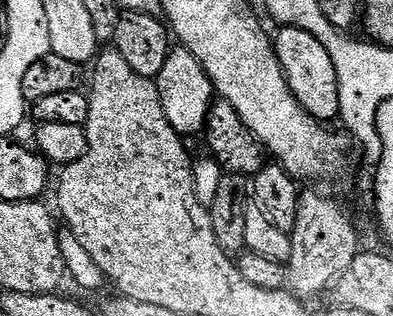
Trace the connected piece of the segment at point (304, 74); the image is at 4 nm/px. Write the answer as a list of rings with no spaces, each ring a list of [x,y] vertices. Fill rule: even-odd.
[[[287,27],[275,34],[274,44],[278,63],[282,63],[282,71],[286,75],[286,83],[290,83],[290,91],[294,99],[307,113],[316,121],[321,123],[332,123],[340,115],[340,104],[338,103],[338,71],[334,67],[334,59],[326,52],[326,47],[301,29],[289,29]]]

